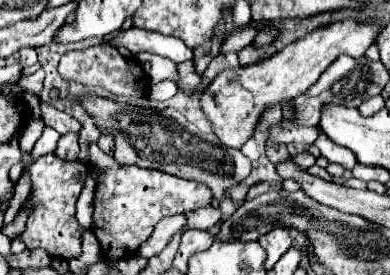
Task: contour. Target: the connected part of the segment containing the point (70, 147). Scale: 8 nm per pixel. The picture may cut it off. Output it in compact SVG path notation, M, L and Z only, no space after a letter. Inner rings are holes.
M65 134L59 138L57 144L57 156L63 160L75 160L77 158L77 136L75 134Z

